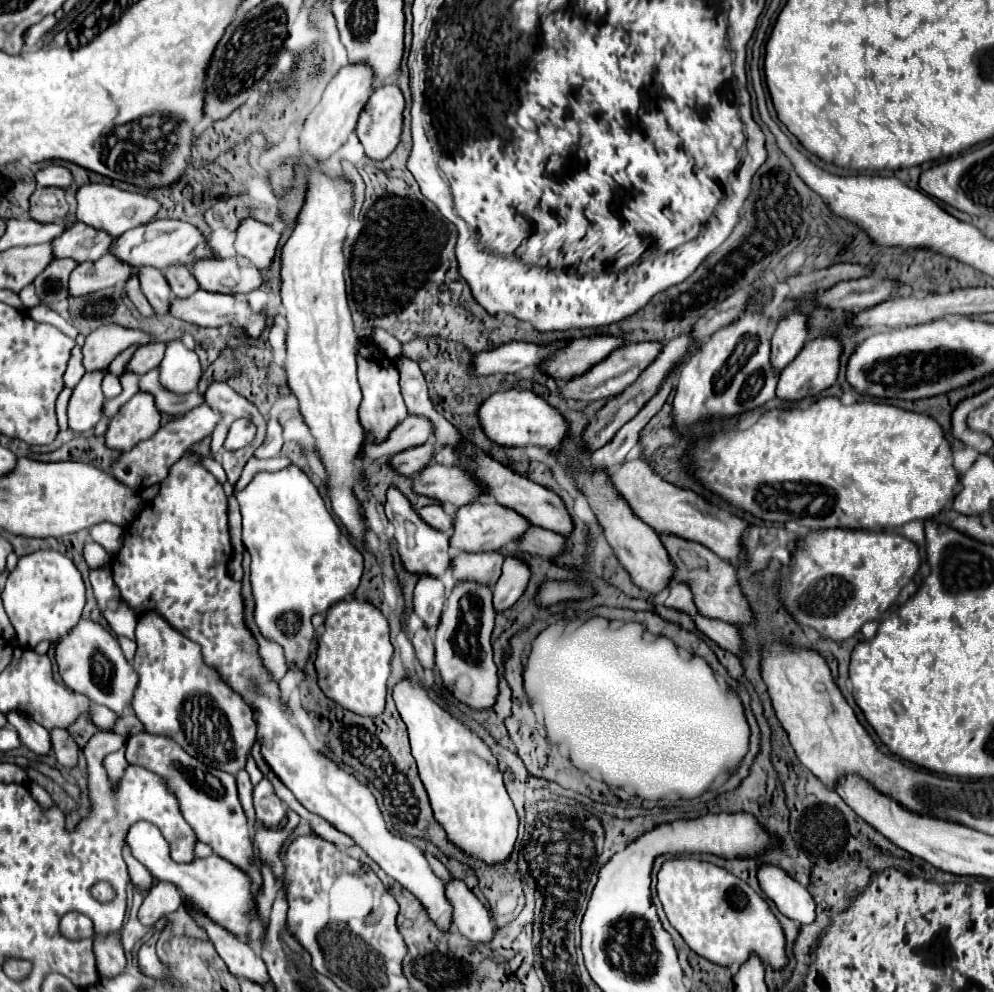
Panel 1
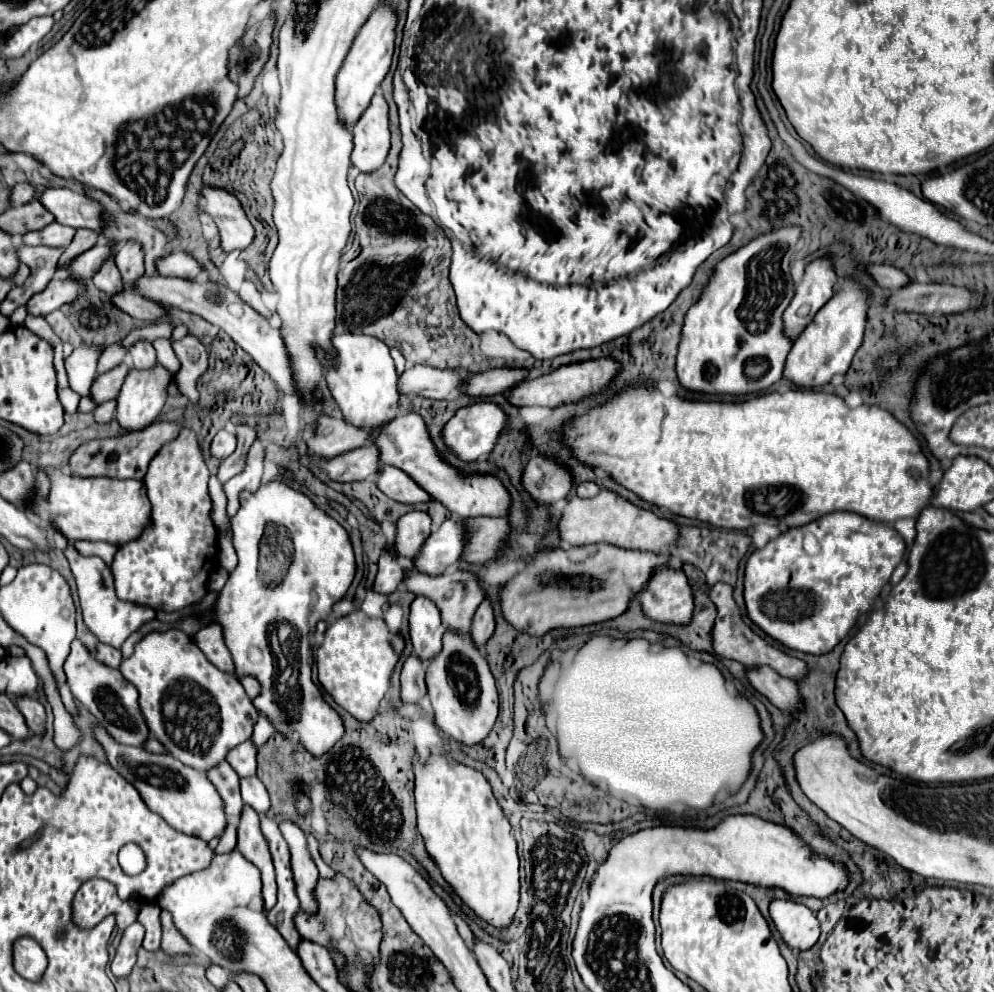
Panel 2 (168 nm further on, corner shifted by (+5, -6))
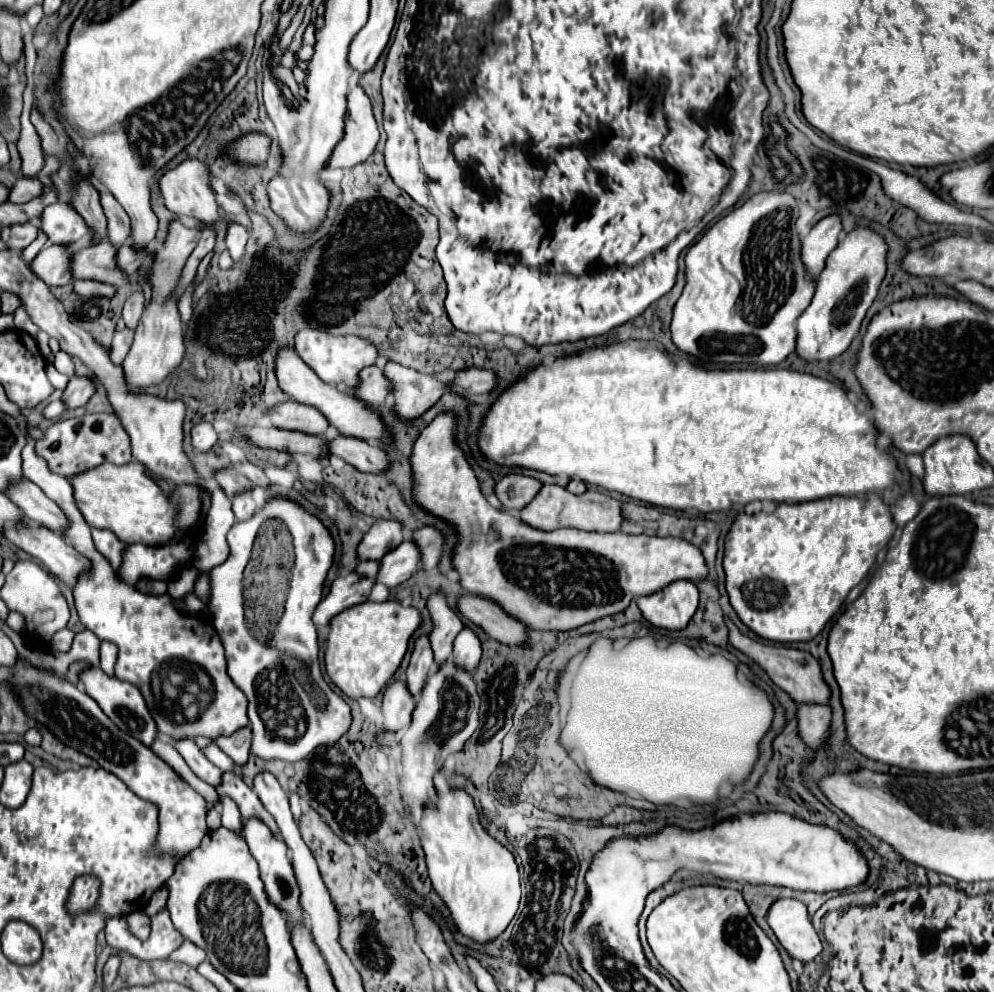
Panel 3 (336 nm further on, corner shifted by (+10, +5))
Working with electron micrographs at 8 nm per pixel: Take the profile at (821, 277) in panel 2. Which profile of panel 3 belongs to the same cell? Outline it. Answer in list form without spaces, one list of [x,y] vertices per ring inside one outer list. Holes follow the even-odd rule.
[[[832,213],[824,219],[820,219],[810,233],[802,241],[802,261],[806,265],[806,271],[812,279],[816,279],[824,267],[826,257],[834,251],[838,245],[838,237],[842,231],[842,219],[838,213]]]

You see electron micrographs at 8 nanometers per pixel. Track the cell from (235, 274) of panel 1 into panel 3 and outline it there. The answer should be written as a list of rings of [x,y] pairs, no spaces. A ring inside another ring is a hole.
[[[122,245],[116,249],[116,265],[126,275],[134,275],[140,265],[150,265],[152,259],[154,259],[154,253],[148,253],[146,249],[134,251],[130,245]]]

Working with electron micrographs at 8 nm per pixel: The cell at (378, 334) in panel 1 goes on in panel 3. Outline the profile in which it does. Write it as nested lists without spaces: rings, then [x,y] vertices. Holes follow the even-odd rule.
[[[392,361],[386,363],[384,375],[390,379],[394,395],[392,409],[400,421],[414,421],[422,417],[424,411],[448,391],[446,383],[438,375],[422,375]]]

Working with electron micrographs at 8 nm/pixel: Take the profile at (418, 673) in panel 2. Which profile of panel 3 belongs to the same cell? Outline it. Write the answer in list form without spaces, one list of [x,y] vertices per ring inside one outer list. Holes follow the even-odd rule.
[[[394,681],[388,685],[384,691],[384,701],[382,701],[382,727],[380,731],[384,733],[400,733],[410,725],[410,715],[414,711],[416,703],[412,695],[406,689],[404,681]]]

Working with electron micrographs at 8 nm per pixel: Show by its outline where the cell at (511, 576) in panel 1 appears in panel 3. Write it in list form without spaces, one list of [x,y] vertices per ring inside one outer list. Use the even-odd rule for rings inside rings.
[[[468,627],[462,629],[454,641],[454,655],[452,655],[454,663],[466,667],[466,671],[474,671],[478,667],[480,655],[482,655],[482,647],[474,631]]]

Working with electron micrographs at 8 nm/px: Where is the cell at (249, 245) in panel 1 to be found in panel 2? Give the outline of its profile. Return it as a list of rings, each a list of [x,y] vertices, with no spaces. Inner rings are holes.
[[[203,186],[203,196],[207,200],[205,212],[221,230],[221,248],[225,252],[245,250],[255,238],[255,228],[251,226],[237,198],[225,190],[207,186]]]

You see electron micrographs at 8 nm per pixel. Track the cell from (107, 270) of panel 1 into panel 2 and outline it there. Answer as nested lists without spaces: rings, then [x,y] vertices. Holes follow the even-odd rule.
[[[53,278],[43,292],[27,302],[27,310],[35,316],[47,316],[57,308],[71,304],[81,294],[85,294],[85,282],[75,282],[75,278]]]

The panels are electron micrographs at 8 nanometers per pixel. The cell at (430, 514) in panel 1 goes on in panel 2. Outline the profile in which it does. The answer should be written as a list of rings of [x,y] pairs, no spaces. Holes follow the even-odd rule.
[[[409,512],[399,518],[397,534],[393,540],[393,550],[401,558],[415,558],[423,542],[431,534],[431,518],[427,512]]]

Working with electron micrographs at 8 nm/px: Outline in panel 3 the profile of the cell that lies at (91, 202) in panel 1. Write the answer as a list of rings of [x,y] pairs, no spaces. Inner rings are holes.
[[[18,177],[18,181],[10,187],[10,203],[28,203],[42,191],[40,179],[24,179]]]

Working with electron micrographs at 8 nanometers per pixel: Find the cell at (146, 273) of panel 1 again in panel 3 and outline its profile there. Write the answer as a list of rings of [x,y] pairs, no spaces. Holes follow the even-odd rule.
[[[100,183],[98,191],[100,191],[100,205],[104,209],[104,215],[108,219],[108,239],[112,245],[120,247],[128,241],[130,235],[130,219],[126,215],[126,211],[122,209],[122,205],[114,199],[114,195],[110,195]]]

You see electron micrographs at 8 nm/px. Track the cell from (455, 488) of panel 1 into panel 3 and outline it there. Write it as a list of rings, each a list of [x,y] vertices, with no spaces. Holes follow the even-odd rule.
[[[340,435],[336,439],[326,441],[326,453],[334,457],[342,457],[358,471],[364,473],[384,473],[388,467],[388,455],[374,443],[366,443],[364,439]]]

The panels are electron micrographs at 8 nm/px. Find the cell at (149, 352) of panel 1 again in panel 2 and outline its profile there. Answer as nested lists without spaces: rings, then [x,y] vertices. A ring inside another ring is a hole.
[[[119,364],[113,370],[97,376],[95,382],[93,382],[93,388],[91,388],[93,400],[97,404],[107,402],[107,400],[115,400],[121,386],[123,386],[123,382],[125,382],[125,378],[127,378],[127,374],[129,374],[129,370],[131,368],[127,364]]]

